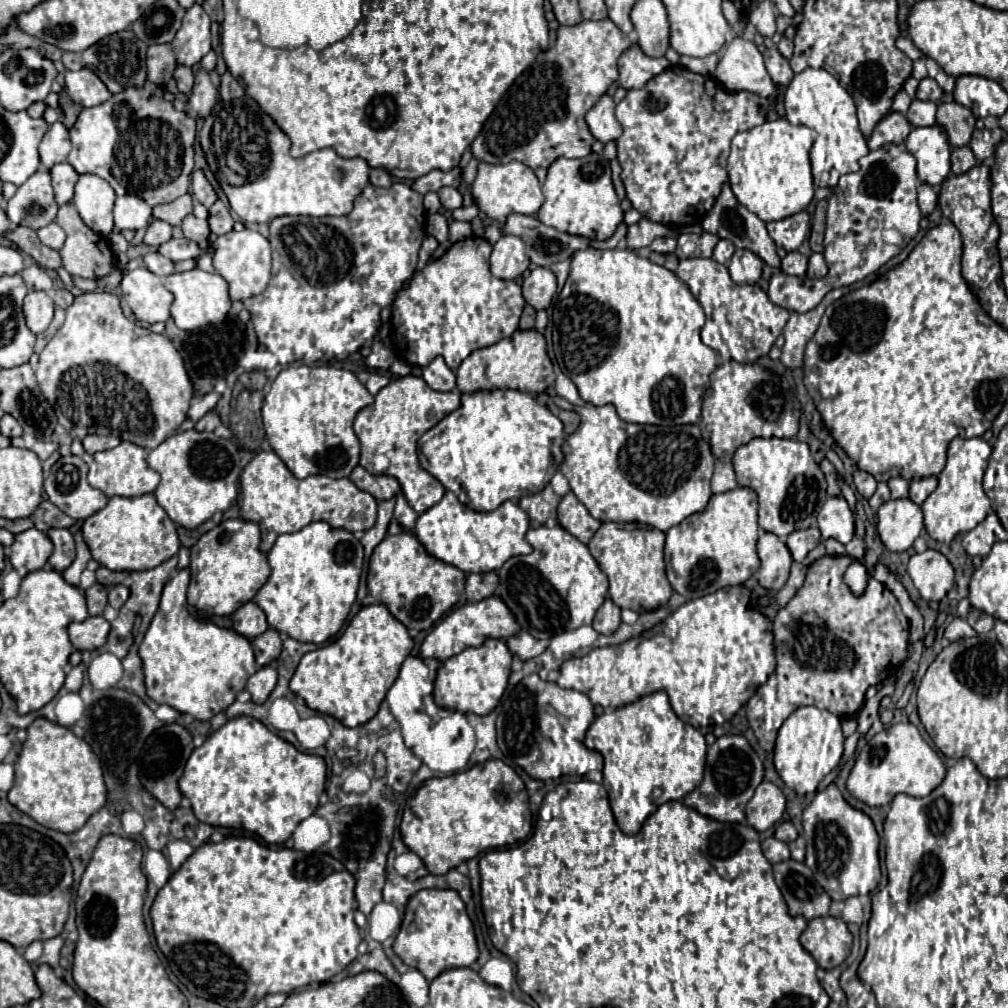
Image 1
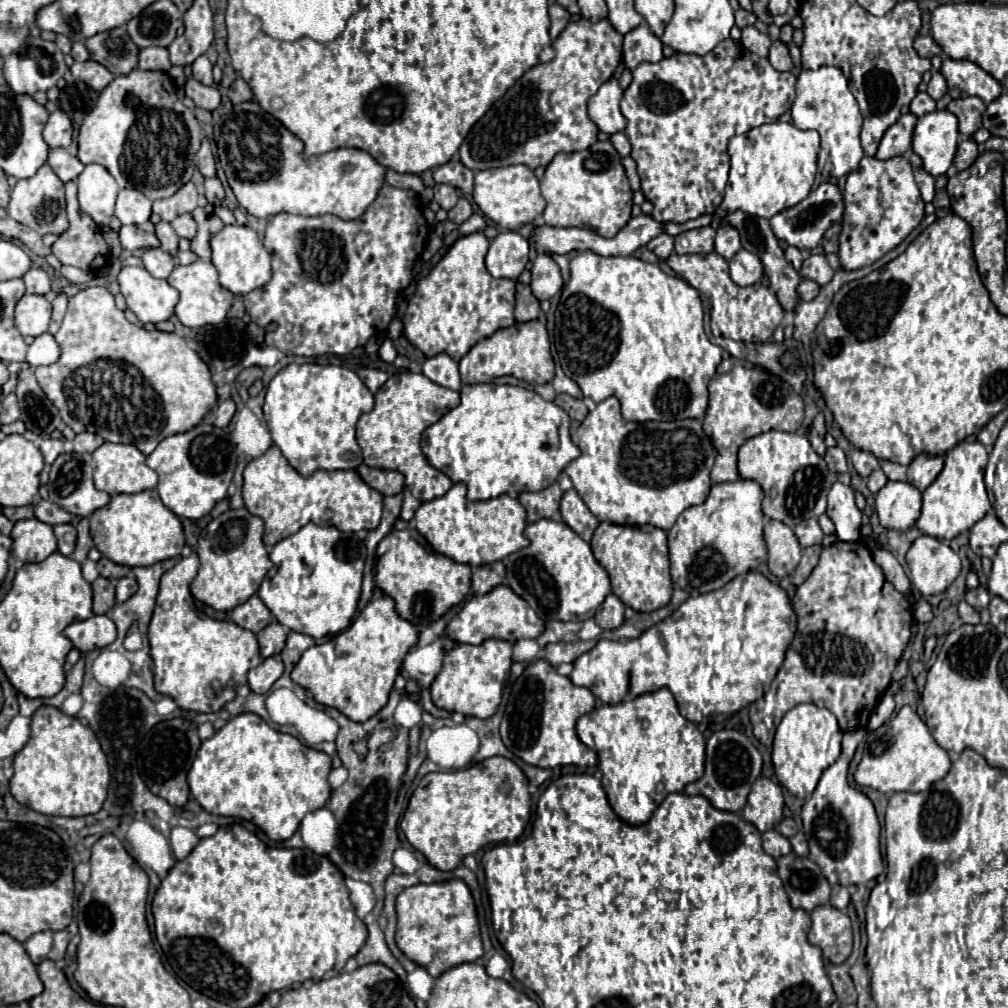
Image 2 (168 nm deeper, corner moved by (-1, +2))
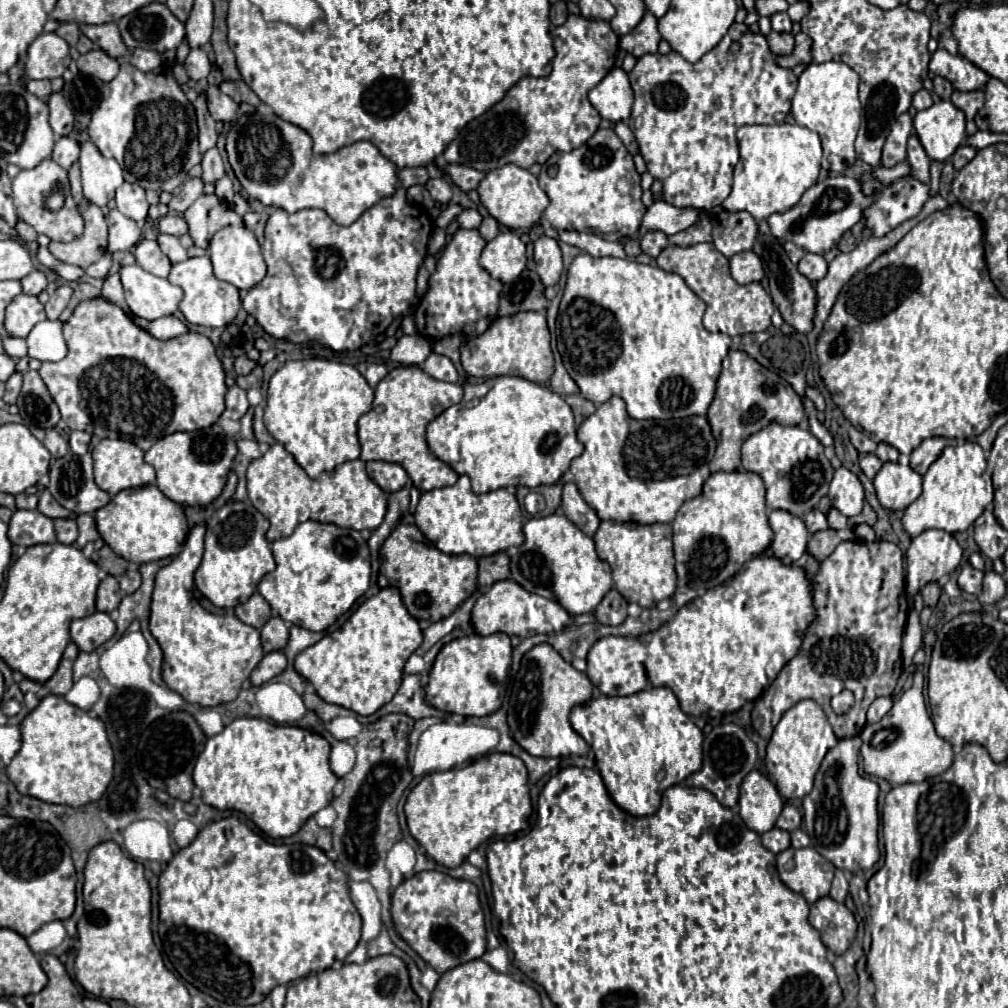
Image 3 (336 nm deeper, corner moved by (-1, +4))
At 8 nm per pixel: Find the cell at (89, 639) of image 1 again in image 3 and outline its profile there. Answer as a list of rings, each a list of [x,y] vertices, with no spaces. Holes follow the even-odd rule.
[[[93,613],[71,623],[71,639],[79,651],[95,651],[115,635],[115,623],[107,613]]]

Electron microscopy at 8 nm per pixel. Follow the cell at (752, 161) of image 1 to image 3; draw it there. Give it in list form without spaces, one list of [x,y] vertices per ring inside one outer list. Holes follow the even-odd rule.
[[[779,123],[779,125],[745,125],[737,129],[737,141],[741,149],[739,163],[735,165],[731,195],[723,201],[725,211],[749,211],[757,221],[767,219],[773,213],[785,213],[795,207],[801,195],[817,183],[821,169],[821,141],[815,131],[796,124]]]

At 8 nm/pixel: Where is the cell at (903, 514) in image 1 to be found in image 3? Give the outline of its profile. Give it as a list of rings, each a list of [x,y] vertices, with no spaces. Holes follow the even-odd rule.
[[[887,461],[875,475],[873,485],[877,491],[879,503],[885,509],[903,511],[921,495],[921,481],[923,477],[909,465]]]

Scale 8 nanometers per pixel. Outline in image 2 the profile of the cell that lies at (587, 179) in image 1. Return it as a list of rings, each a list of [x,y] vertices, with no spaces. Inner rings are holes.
[[[597,141],[579,153],[559,153],[547,165],[541,179],[541,195],[547,201],[543,219],[555,227],[589,227],[601,237],[615,237],[631,219],[631,189],[621,167],[621,157],[611,141]]]

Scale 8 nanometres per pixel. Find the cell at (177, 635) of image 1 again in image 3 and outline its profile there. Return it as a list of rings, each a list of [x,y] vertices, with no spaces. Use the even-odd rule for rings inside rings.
[[[205,525],[189,531],[185,549],[155,577],[149,629],[163,649],[163,679],[167,687],[189,703],[215,707],[237,699],[241,685],[263,659],[259,629],[235,619],[235,615],[213,615],[193,597],[195,569],[203,557]]]

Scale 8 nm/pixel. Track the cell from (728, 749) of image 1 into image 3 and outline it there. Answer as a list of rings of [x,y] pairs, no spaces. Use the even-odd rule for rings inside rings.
[[[729,723],[713,727],[713,731],[703,741],[703,767],[701,771],[689,775],[685,785],[707,789],[719,799],[719,803],[735,809],[739,801],[739,785],[745,779],[745,775],[753,769],[755,759],[757,759],[757,747],[739,725]]]

